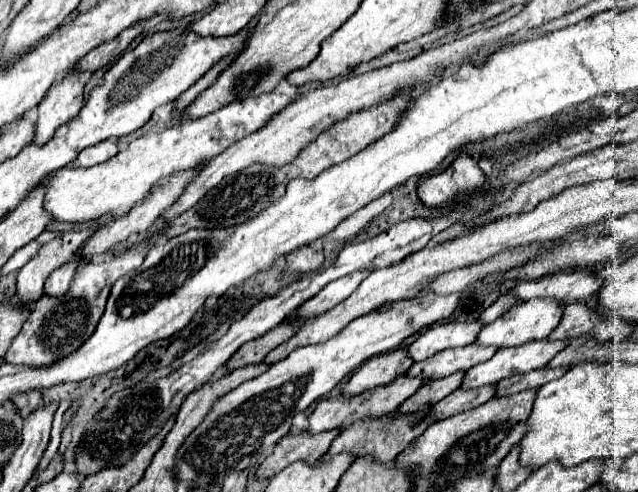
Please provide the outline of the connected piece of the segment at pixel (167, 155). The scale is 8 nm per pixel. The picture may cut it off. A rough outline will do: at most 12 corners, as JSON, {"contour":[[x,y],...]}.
{"contour":[[265,93],[41,179],[53,221],[123,215],[285,109]]}

